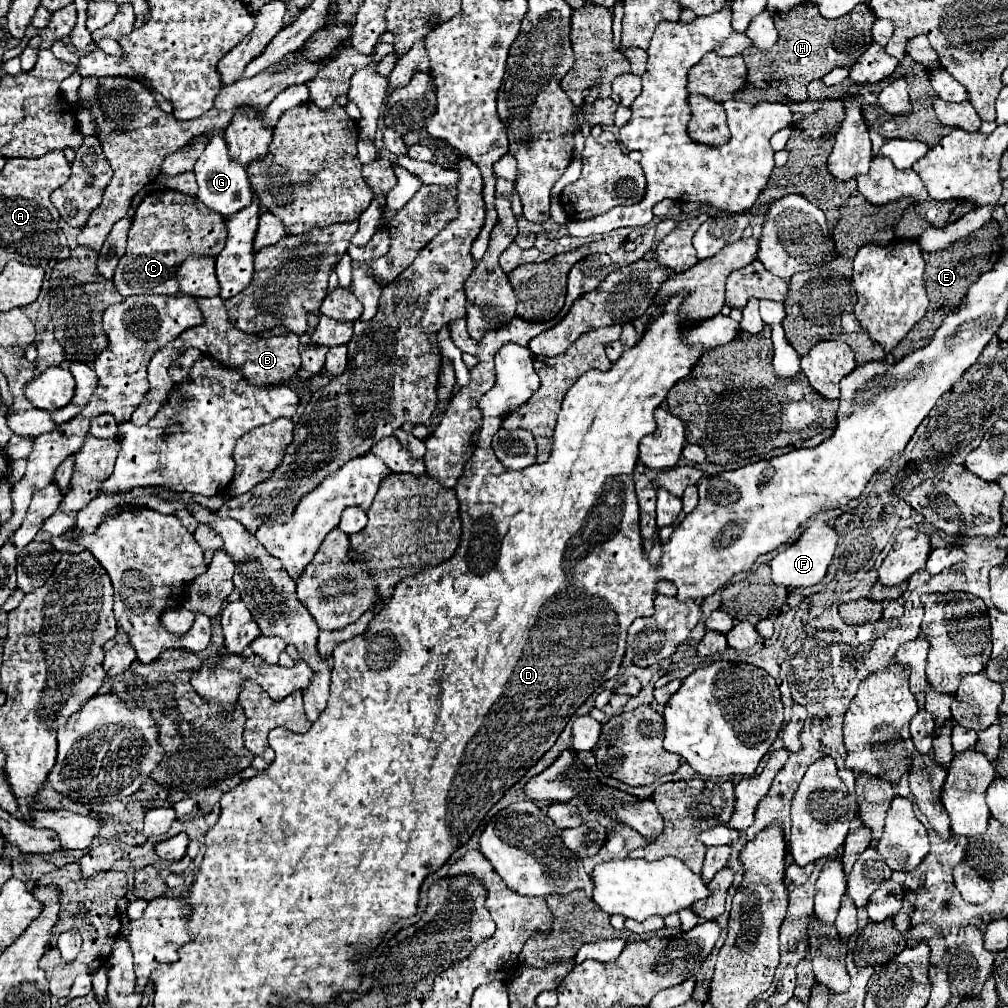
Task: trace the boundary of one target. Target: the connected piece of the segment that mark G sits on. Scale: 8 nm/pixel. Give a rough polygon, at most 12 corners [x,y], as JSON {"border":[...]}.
{"border":[[212,136],[196,160],[198,198],[222,216],[250,206],[242,164]]}

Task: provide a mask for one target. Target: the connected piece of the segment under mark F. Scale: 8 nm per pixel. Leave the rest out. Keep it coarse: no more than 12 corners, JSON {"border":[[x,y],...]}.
{"border":[[810,522],[794,544],[770,560],[772,582],[786,588],[818,584],[838,534]]}

